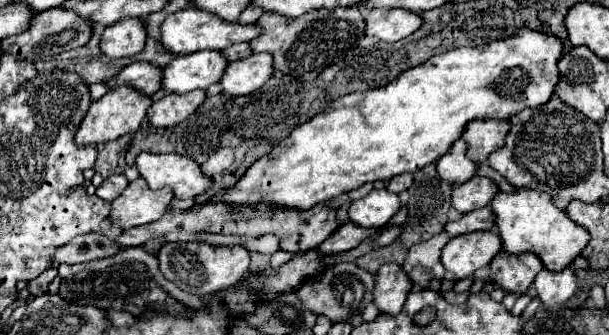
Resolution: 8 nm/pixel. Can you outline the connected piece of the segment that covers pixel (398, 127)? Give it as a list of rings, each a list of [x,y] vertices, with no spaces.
[[[517,31],[517,35],[513,35],[511,39],[503,39],[503,41],[491,41],[486,43],[483,47],[483,51],[479,47],[465,47],[465,49],[453,49],[453,51],[447,51],[447,53],[441,53],[441,55],[435,55],[431,57],[429,61],[425,61],[423,65],[417,65],[405,73],[401,73],[393,83],[389,83],[387,87],[381,87],[379,89],[371,89],[363,91],[363,93],[351,93],[351,95],[345,95],[333,103],[329,103],[329,107],[325,111],[321,111],[319,115],[315,115],[313,119],[309,119],[307,123],[299,125],[285,141],[281,141],[269,155],[261,157],[257,163],[253,163],[247,173],[239,179],[239,183],[229,189],[225,195],[223,195],[223,201],[229,201],[229,203],[257,203],[257,201],[265,201],[265,203],[273,203],[273,205],[285,205],[285,207],[295,207],[295,209],[309,209],[313,207],[315,203],[321,203],[321,201],[329,201],[331,197],[337,197],[341,193],[347,193],[351,189],[357,189],[359,185],[367,183],[367,181],[389,181],[391,177],[395,175],[401,175],[405,171],[419,171],[423,169],[427,163],[433,163],[437,161],[441,155],[445,155],[451,145],[463,135],[465,127],[469,121],[473,119],[507,119],[507,117],[513,117],[517,115],[519,111],[523,111],[525,107],[539,107],[541,103],[547,103],[555,91],[555,83],[559,81],[559,69],[557,69],[557,63],[563,55],[563,41],[561,39],[555,39],[555,35],[543,35],[539,31]]]

